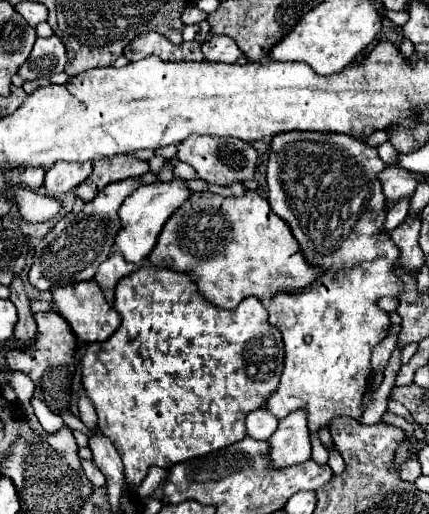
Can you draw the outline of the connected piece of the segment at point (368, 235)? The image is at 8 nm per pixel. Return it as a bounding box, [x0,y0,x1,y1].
[266,132,404,432]

